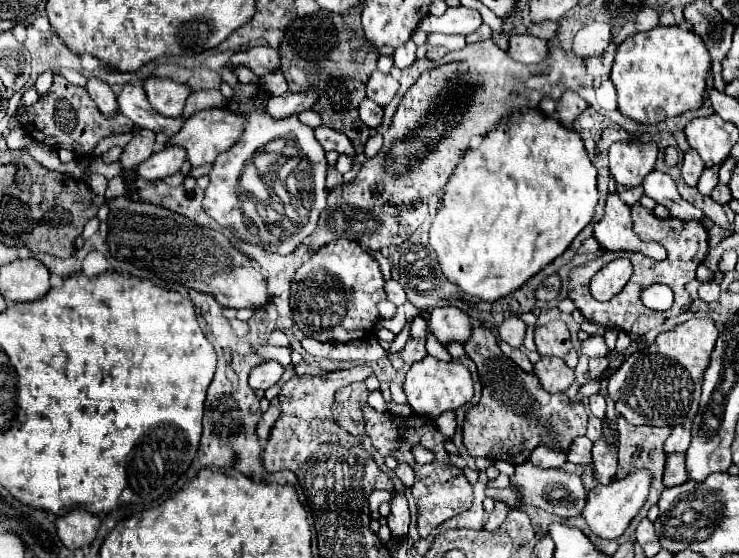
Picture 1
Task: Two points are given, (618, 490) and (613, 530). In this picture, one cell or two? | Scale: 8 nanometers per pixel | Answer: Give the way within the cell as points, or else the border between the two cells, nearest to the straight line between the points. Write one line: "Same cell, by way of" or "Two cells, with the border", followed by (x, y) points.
Same cell, by way of (612, 510)

